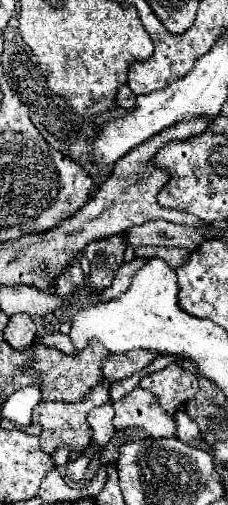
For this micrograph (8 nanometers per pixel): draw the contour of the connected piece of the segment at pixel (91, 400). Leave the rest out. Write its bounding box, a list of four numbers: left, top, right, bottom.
[32,380,110,454]

